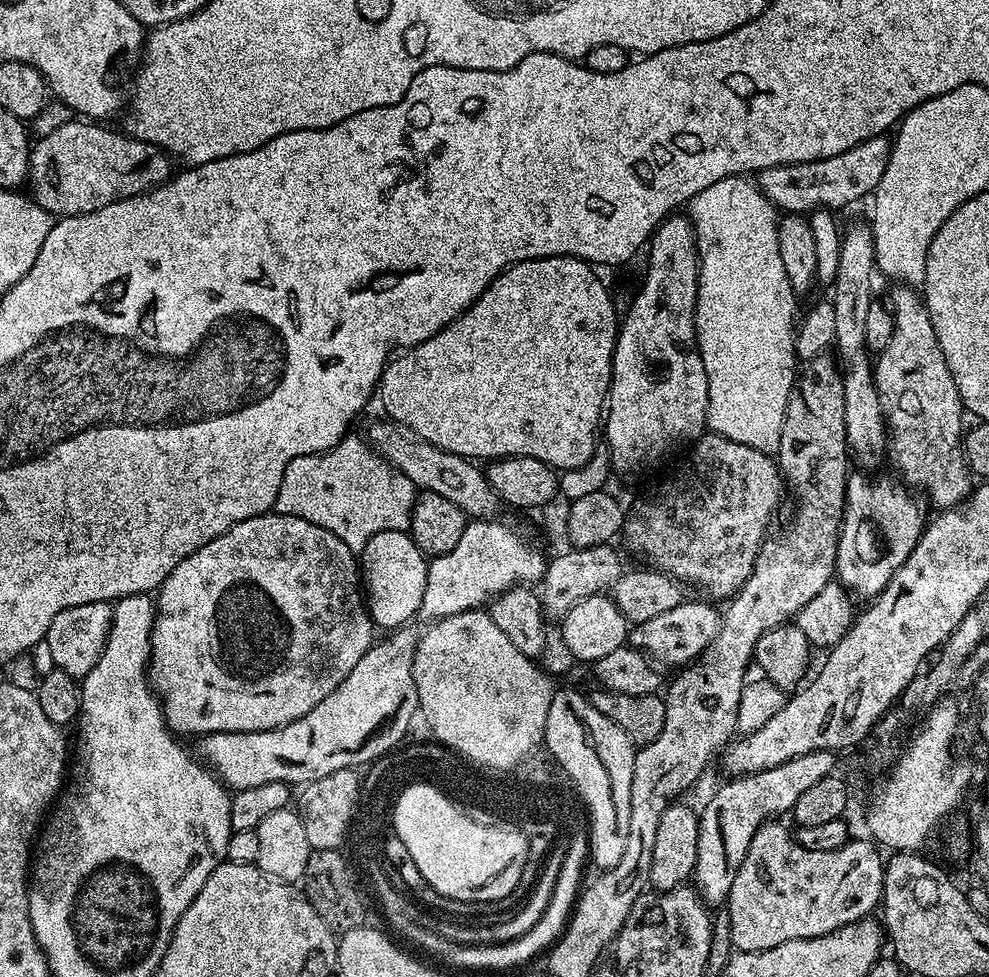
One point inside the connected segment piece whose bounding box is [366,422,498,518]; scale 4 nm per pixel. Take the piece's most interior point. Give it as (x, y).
(430, 469)

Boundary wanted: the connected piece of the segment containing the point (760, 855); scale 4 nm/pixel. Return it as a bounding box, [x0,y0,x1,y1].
[726,822,886,952]

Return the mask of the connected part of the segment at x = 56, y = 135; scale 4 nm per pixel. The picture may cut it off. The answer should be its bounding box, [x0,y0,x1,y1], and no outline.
[26,118,169,217]

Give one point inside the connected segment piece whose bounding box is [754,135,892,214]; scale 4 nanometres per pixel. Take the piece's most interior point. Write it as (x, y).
(832, 183)

